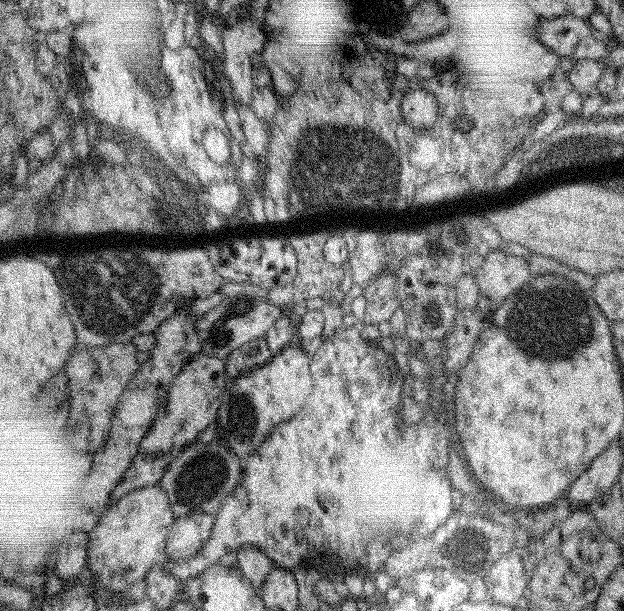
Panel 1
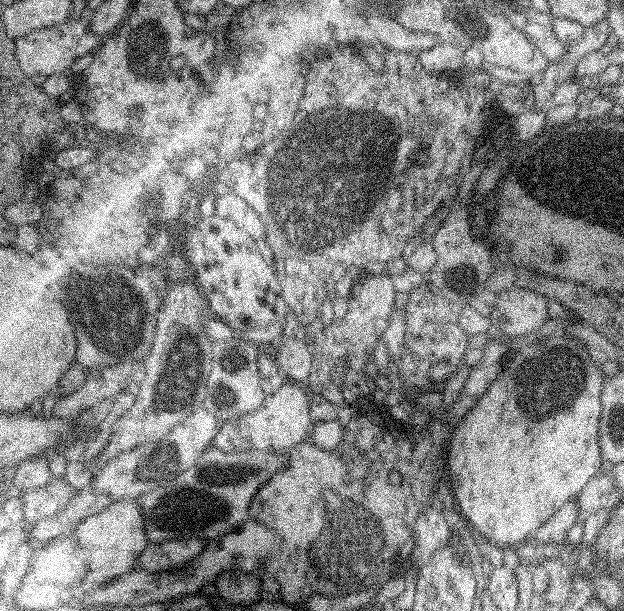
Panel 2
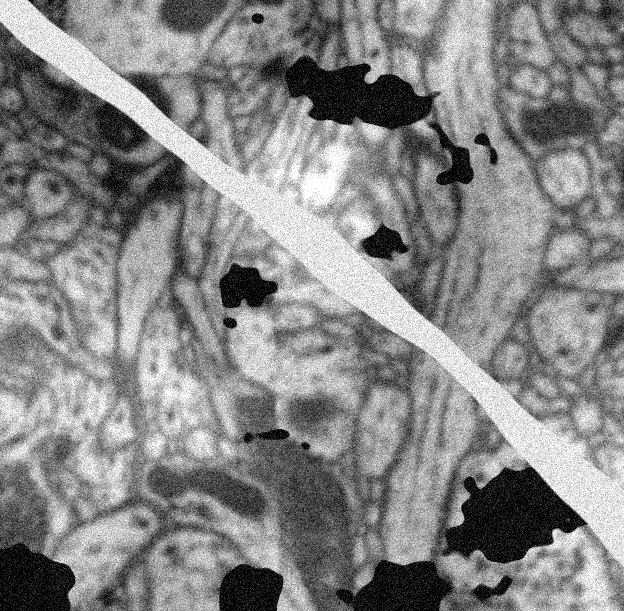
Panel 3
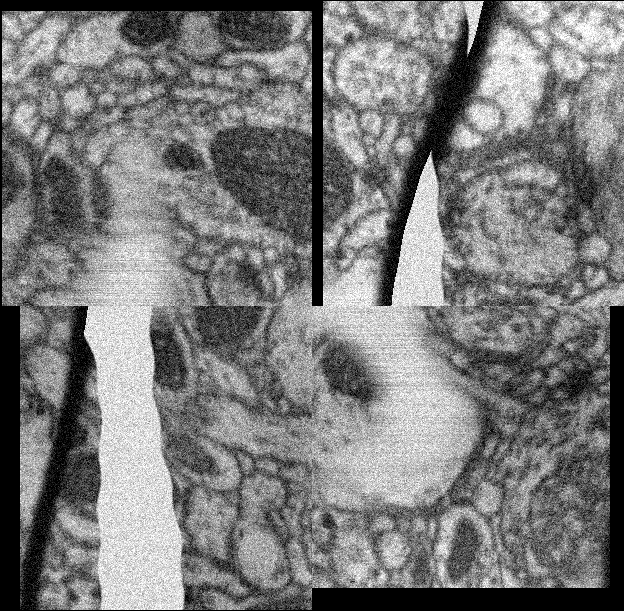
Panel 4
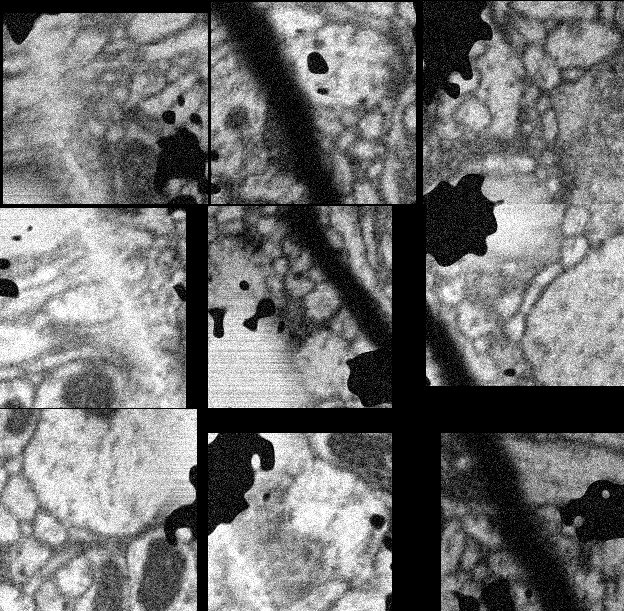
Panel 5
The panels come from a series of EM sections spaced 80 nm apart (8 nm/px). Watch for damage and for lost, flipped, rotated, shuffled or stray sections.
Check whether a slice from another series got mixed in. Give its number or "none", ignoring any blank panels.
3

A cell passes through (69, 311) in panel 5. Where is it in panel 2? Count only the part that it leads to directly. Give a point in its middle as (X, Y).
(521, 311)

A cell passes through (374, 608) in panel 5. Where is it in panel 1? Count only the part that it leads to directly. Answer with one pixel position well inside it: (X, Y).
(280, 592)

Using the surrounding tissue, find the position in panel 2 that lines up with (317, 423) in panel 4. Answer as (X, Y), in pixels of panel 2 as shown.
(575, 450)

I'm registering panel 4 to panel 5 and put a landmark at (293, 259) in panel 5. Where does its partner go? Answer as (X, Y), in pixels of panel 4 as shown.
(290, 302)

